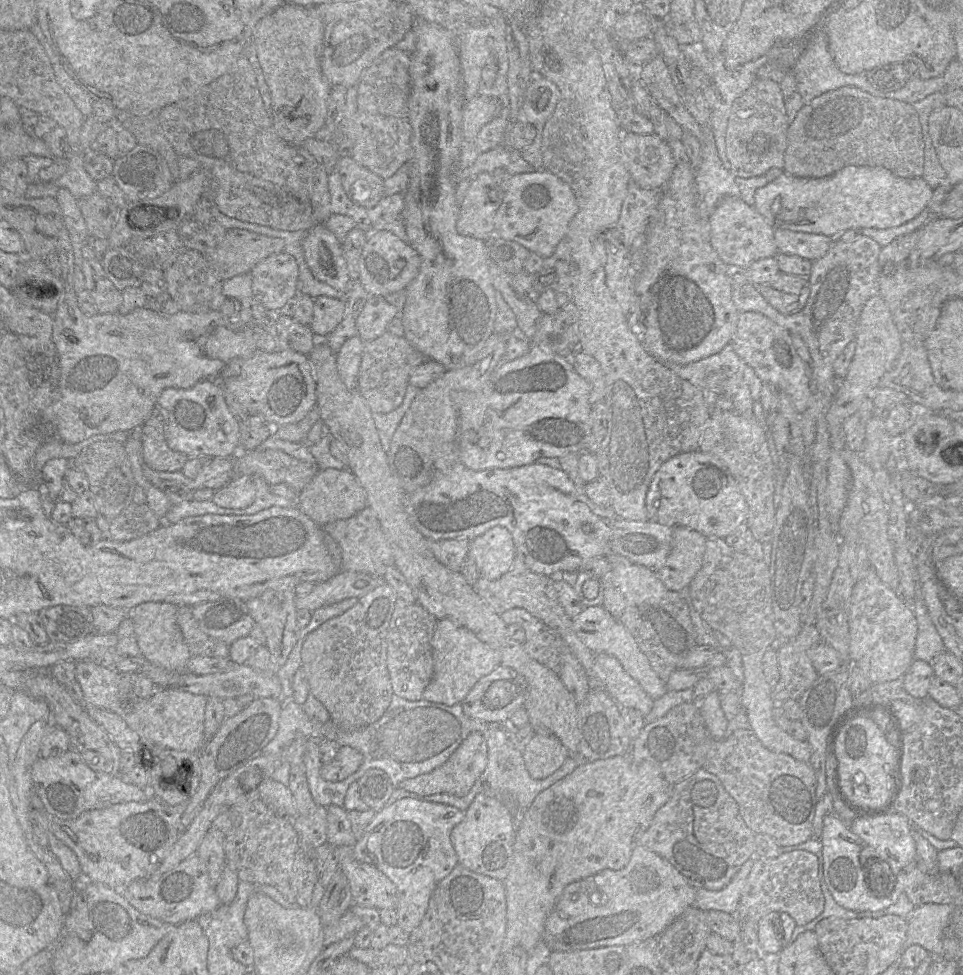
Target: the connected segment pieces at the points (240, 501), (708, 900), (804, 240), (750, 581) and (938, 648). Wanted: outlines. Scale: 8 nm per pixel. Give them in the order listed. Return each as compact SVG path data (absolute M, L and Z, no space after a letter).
M236 476L229 483L215 491L212 501L223 508L245 508L256 496L256 486L252 477Z
M756 855L748 859L739 869L731 882L723 889L711 891L696 889L694 906L704 912L718 910L729 914L735 914L747 877L754 862L762 857Z
M776 229L774 239L778 253L799 256L812 262L822 258L830 249L833 238L823 234Z
M708 537L701 568L691 581L689 590L691 601L702 620L712 630L725 635L731 641L732 646L741 653L744 677L739 690L740 707L748 715L750 728L768 750L788 754L796 760L809 763L811 747L808 742L793 738L773 720L772 710L777 703L772 697L772 687L766 681L763 673L763 656L769 647L776 645L777 638L774 627L769 565L763 560L755 560L743 552L736 551L725 542L724 538Z
M921 598L915 603L915 614L918 624L915 659L931 662L936 655L945 650L943 641Z

